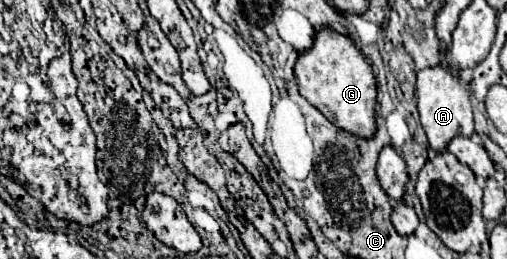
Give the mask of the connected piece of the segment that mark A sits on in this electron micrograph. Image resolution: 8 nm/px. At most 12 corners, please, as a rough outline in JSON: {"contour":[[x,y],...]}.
{"contour":[[443,66],[417,74],[421,126],[435,152],[473,134],[473,106]]}

